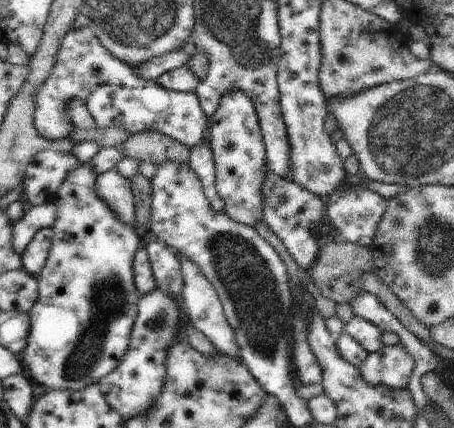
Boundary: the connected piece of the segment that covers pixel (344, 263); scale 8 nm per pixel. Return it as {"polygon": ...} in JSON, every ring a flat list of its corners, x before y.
{"polygon":[[345,241,330,242,319,251,318,258,316,258,312,268,308,271,308,277,310,282,320,290,325,298,334,300,338,305,344,302,351,305,354,302,354,298,360,292,365,291,361,278,358,274,355,275,356,268,369,265,372,259,373,254,369,247,358,246,358,244]]}

